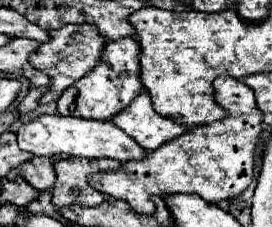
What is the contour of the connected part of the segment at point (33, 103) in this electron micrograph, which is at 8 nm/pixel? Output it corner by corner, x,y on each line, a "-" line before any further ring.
31,87
31,91
27,93
27,97
19,103
19,113
21,115
27,115
29,111
37,109
39,107
39,99
43,97
43,89
37,89
37,87

